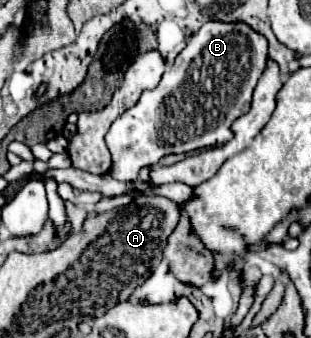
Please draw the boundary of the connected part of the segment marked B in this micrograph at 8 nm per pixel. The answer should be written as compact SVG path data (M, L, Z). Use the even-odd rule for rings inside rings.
M209 21L195 35L187 39L185 49L175 59L173 67L167 67L161 83L153 91L145 91L141 101L117 117L105 137L113 155L109 175L117 181L135 181L143 167L153 167L161 157L175 153L189 153L197 149L209 149L225 145L233 137L231 123L241 117L241 95L251 95L267 63L267 39L255 33L245 23L221 23Z

